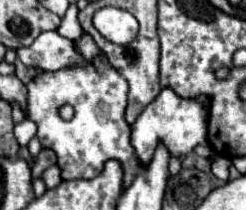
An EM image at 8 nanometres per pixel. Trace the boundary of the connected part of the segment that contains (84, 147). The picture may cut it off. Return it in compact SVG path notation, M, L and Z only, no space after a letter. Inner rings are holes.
M87 33L75 41L75 47L81 51L87 65L77 69L77 73L71 69L61 69L55 73L41 73L29 81L27 117L39 127L37 139L41 145L57 153L57 165L61 167L63 179L95 177L107 159L119 159L125 169L123 187L127 187L139 169L139 159L129 143L129 123L125 121L127 81L109 65L105 53ZM63 105L71 105L75 109L75 117L71 121L61 119L59 109Z

